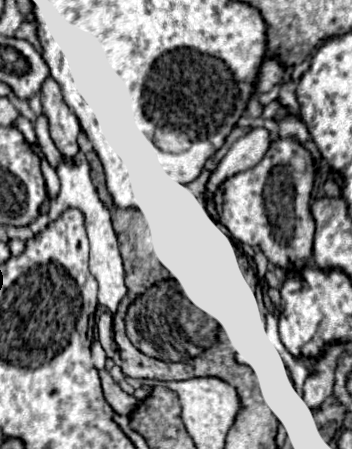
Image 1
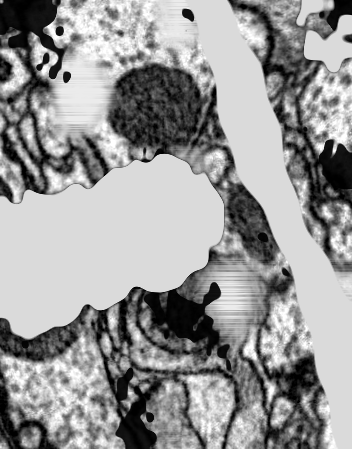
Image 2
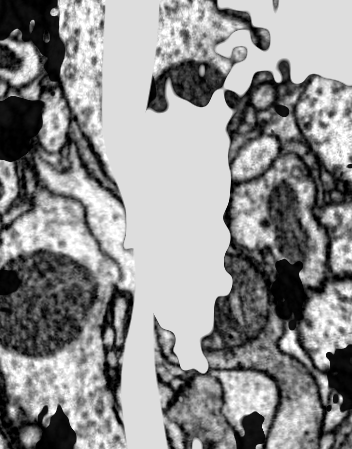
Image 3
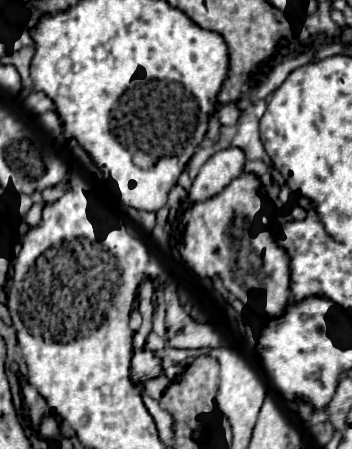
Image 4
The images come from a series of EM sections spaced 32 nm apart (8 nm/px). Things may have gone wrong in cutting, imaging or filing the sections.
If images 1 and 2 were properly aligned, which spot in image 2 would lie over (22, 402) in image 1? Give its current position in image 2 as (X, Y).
(38, 388)

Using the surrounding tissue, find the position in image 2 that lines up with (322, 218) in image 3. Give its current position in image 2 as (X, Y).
(318, 214)

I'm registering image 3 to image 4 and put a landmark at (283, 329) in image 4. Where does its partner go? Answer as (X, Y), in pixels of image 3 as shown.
(325, 309)

